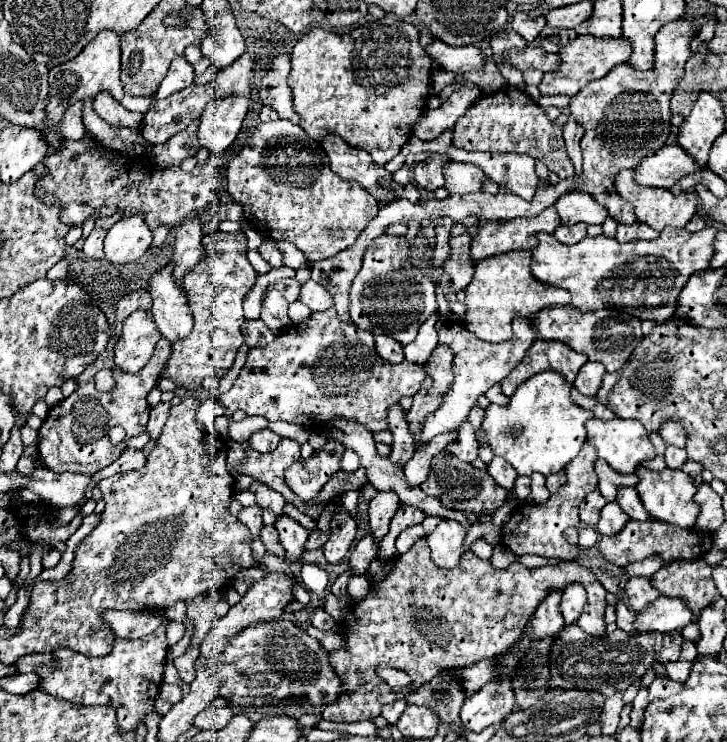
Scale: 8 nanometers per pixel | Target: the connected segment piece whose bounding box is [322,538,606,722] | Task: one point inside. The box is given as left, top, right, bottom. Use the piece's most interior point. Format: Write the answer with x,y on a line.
420,619

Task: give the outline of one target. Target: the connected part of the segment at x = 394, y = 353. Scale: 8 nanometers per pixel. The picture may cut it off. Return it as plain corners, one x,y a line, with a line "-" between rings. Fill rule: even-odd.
376,336
376,352
382,360
390,364
400,364
404,360
402,346
396,340
390,340
388,336

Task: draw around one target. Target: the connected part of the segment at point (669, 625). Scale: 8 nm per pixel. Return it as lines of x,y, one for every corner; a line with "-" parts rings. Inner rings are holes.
658,596
650,608
644,608
634,622
636,632
672,632
688,626
694,620
694,610
682,598

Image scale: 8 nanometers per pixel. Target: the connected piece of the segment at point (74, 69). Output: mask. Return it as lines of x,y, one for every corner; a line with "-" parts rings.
102,30
98,36
72,60
50,68
50,98
46,104
48,114
52,116
52,122
58,122
64,108
78,102
96,96
98,92
110,92
118,102
128,106
128,98
122,92
122,82
120,82
120,34
114,30

